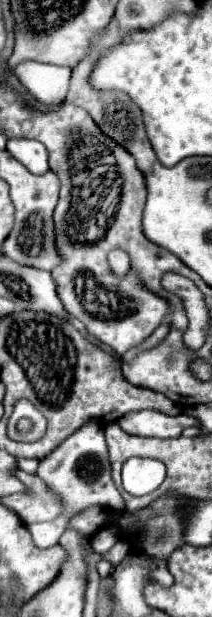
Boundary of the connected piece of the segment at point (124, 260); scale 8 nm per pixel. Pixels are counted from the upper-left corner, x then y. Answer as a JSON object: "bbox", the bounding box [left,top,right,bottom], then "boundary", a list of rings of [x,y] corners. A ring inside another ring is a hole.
{"bbox":[108,248,130,276],"boundary":[[[120,248],[110,250],[108,252],[108,260],[110,260],[110,266],[112,266],[114,274],[120,274],[120,276],[128,274],[128,270],[130,270],[130,256],[128,256],[128,252],[124,252]]]}

